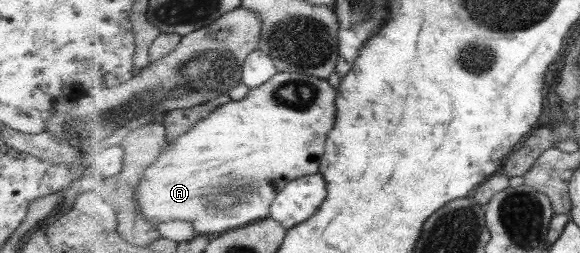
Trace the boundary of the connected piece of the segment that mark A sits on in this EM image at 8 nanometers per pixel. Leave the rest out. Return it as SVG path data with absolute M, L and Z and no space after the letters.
M279 72L275 77L262 87L252 89L251 95L242 101L232 101L224 105L215 113L198 123L188 134L182 135L176 139L176 142L169 142L166 146L166 151L162 156L158 157L156 163L148 169L146 176L142 178L142 183L138 186L137 201L139 202L139 209L146 219L150 219L155 225L160 223L172 223L172 221L190 221L194 223L196 231L200 235L213 235L219 236L243 228L246 225L251 225L254 222L262 221L271 217L272 207L275 206L276 199L287 188L287 185L307 175L314 175L321 173L321 165L324 162L324 156L327 153L327 147L332 131L335 131L339 107L339 89L334 89L326 79L315 77L310 74L298 74L291 72Z

